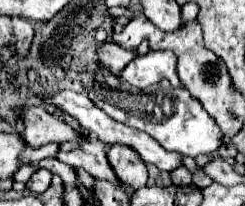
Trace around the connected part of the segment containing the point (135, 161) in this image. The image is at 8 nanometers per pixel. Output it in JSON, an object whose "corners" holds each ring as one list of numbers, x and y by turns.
{"corners":[[113,145,107,153,109,163,113,165,117,177,121,177,121,181,125,181,125,187,131,189,141,189,147,181,147,167,141,161,141,157,137,155,137,151,133,151,127,145]]}

